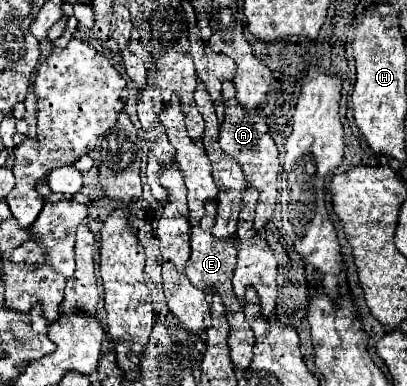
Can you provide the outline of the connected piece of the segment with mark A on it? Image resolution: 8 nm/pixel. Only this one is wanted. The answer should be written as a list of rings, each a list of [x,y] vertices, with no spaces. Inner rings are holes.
[[[225,81],[222,84],[223,104],[226,104],[224,122],[220,124],[220,146],[222,150],[240,162],[242,172],[246,176],[246,182],[250,182],[260,192],[260,204],[266,208],[272,208],[278,198],[278,172],[280,172],[280,160],[278,160],[278,148],[274,140],[268,134],[268,126],[264,118],[256,110],[244,110],[235,98],[236,89],[233,81]]]

